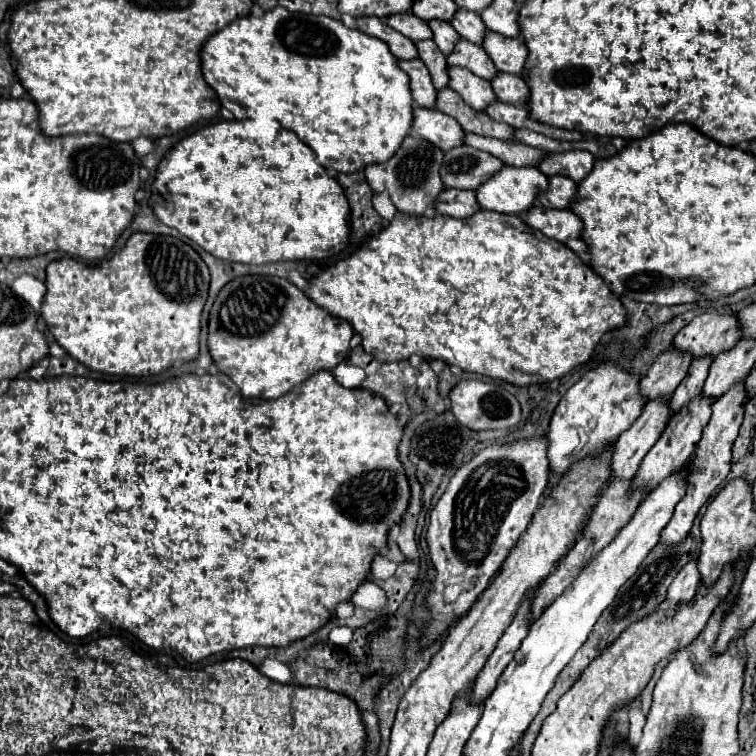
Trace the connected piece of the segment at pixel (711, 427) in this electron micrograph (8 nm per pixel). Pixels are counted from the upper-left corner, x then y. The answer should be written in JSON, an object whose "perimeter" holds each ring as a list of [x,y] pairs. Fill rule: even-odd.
{"perimeter":[[[738,382],[738,386],[734,386],[734,390],[728,390],[724,394],[724,398],[718,398],[718,402],[712,404],[712,418],[710,418],[708,426],[704,428],[704,434],[702,434],[702,440],[698,444],[696,456],[692,458],[694,462],[692,462],[692,474],[688,478],[686,496],[676,504],[672,520],[662,530],[662,538],[660,538],[662,542],[668,542],[668,544],[682,542],[688,536],[700,506],[706,504],[710,494],[728,476],[728,472],[730,472],[730,450],[732,450],[732,444],[738,436],[738,430],[740,430],[740,424],[742,424],[742,418],[744,418],[744,404],[746,404],[746,386],[744,386],[744,382]]]}

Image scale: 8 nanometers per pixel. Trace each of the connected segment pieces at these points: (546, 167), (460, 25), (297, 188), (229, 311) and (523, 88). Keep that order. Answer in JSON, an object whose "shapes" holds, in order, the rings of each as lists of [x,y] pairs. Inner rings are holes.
{"shapes":[[[[570,150],[562,154],[546,154],[546,158],[538,162],[538,170],[544,172],[546,176],[560,174],[560,176],[572,178],[574,182],[580,182],[590,174],[592,164],[594,164],[594,156],[590,152]]],[[[458,8],[458,14],[454,14],[454,18],[450,20],[450,26],[460,34],[460,38],[464,38],[468,42],[482,44],[482,40],[484,40],[486,26],[476,12]]],[[[220,120],[208,126],[198,128],[194,134],[182,138],[178,144],[174,144],[166,156],[156,166],[156,178],[152,182],[152,196],[148,200],[150,208],[158,216],[160,222],[164,222],[170,228],[176,228],[182,236],[196,242],[206,252],[214,254],[216,258],[222,258],[226,262],[244,262],[244,264],[270,264],[270,262],[282,262],[282,260],[316,260],[316,258],[328,258],[344,250],[346,238],[348,238],[348,218],[350,218],[350,206],[344,196],[342,186],[334,178],[326,174],[326,170],[318,164],[314,152],[290,130],[284,130],[280,122],[276,120]]],[[[242,276],[230,280],[216,296],[208,316],[208,350],[216,368],[226,374],[246,398],[280,398],[318,370],[332,370],[350,352],[352,326],[316,306],[300,288],[278,276]]],[[[498,72],[490,80],[490,84],[492,84],[492,90],[494,90],[494,94],[496,94],[496,98],[500,102],[510,102],[510,104],[524,106],[526,104],[526,98],[530,94],[526,82],[520,76],[514,76],[514,74]]]]}

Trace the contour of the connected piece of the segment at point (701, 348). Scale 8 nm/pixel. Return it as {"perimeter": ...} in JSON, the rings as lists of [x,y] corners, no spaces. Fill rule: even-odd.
{"perimeter":[[[706,312],[702,316],[696,316],[676,334],[674,346],[690,352],[692,356],[718,356],[720,352],[732,348],[738,340],[740,322],[736,314]]]}

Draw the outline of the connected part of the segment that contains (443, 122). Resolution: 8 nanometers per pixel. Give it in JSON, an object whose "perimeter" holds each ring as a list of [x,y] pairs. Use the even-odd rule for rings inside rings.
{"perimeter":[[[418,106],[414,108],[412,132],[414,130],[428,142],[440,146],[442,150],[462,146],[462,138],[464,138],[464,130],[460,128],[460,124],[454,118],[438,112],[438,110],[426,110],[426,108],[418,108]]]}

